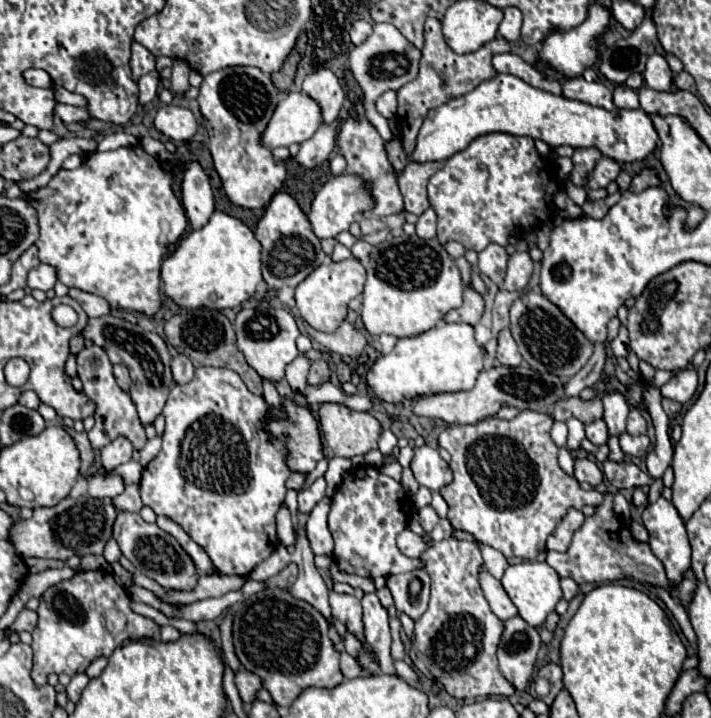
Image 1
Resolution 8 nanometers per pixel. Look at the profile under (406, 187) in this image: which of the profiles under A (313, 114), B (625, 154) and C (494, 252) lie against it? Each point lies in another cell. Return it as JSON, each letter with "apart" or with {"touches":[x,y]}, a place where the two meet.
{"A":"apart","B":{"touches":[426,161]},"C":"apart"}

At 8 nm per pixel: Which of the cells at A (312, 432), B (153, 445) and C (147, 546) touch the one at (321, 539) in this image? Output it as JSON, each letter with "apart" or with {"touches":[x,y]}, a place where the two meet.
{"A":"apart","B":"apart","C":"apart"}

